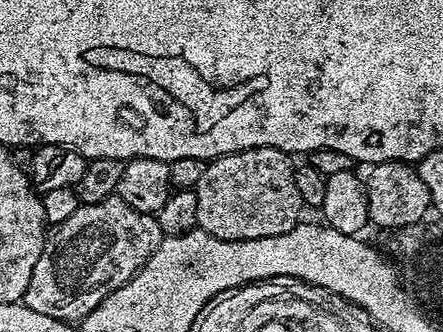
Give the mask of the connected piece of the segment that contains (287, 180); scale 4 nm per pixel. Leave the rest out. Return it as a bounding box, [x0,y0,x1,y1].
[194,147,302,241]

